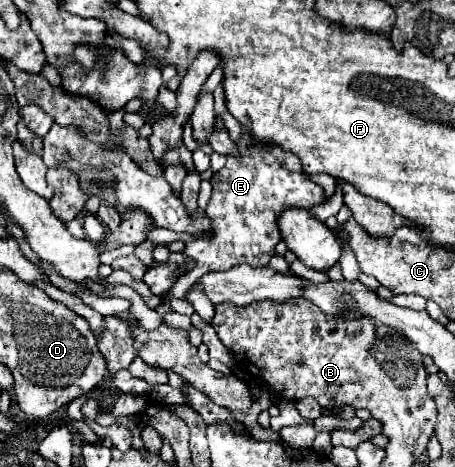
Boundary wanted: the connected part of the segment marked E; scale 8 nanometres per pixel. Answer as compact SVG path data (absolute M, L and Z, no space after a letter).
M242 127L242 139L238 141L238 149L242 153L242 159L236 159L234 155L228 155L228 161L224 169L214 173L210 177L212 183L212 197L208 203L208 217L212 219L214 237L210 241L206 239L194 239L186 243L184 253L194 257L198 261L196 269L188 271L174 284L169 294L173 298L183 298L186 291L204 273L210 271L228 271L234 265L248 263L252 267L264 267L268 265L270 257L274 255L276 243L282 239L280 229L276 223L276 215L280 209L286 207L316 207L326 201L324 189L302 175L300 159L296 159L292 153L284 153L280 147L272 145L270 151L260 149L258 141L252 141L248 135L248 127Z

